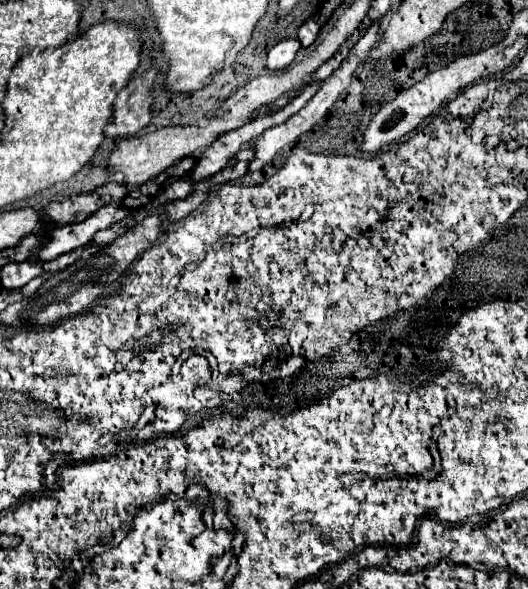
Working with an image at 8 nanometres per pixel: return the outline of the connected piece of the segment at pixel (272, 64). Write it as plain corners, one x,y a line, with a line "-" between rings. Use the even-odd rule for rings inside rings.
284,39
284,41
276,43
268,51
268,69
270,71
286,69
294,61
298,49
300,49
300,41
298,39

